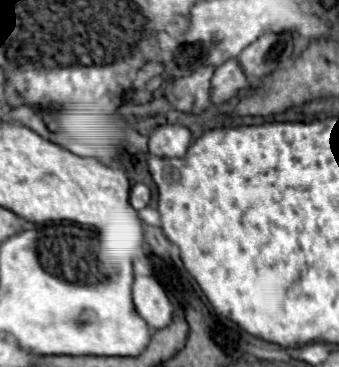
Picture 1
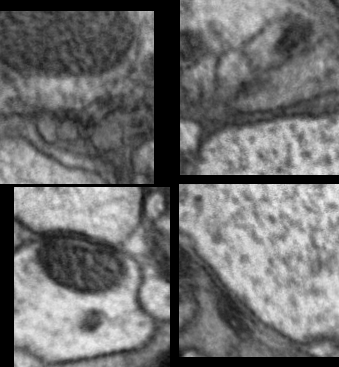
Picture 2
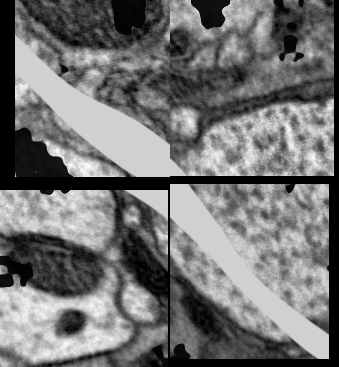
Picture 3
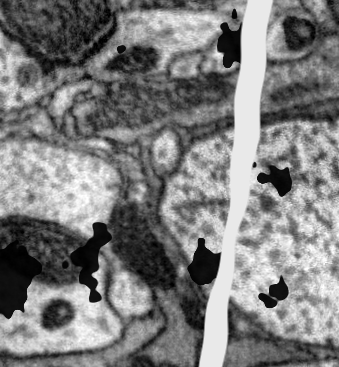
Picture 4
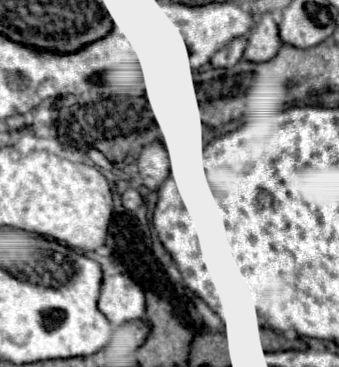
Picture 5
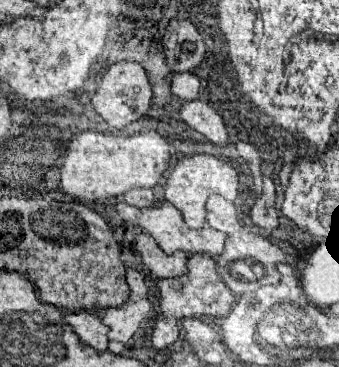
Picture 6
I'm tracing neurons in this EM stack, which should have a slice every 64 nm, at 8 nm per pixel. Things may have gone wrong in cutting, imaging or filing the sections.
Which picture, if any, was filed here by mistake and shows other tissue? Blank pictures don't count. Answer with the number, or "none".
6

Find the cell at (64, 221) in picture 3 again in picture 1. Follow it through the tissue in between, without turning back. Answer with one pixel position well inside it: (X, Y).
(38, 179)

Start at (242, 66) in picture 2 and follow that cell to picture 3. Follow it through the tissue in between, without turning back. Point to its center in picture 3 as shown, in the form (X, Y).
(234, 53)

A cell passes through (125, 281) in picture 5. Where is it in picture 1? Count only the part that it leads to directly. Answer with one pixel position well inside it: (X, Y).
(154, 305)

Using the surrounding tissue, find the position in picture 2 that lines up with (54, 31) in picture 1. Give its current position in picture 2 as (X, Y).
(39, 39)

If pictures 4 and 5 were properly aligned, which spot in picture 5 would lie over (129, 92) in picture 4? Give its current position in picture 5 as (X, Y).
(123, 103)

